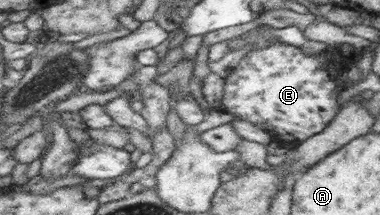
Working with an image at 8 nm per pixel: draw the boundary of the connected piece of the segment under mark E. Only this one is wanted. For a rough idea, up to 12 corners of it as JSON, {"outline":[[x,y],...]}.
{"outline":[[273,41],[224,79],[220,109],[287,148],[340,111],[362,54]]}

